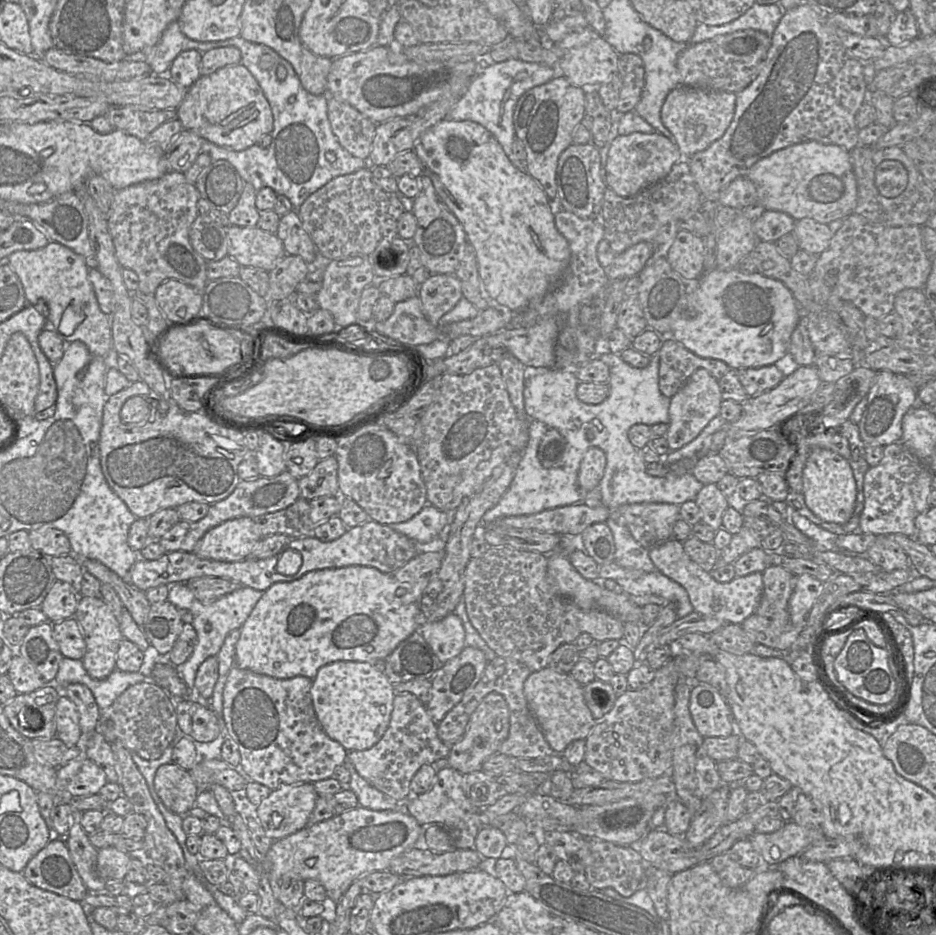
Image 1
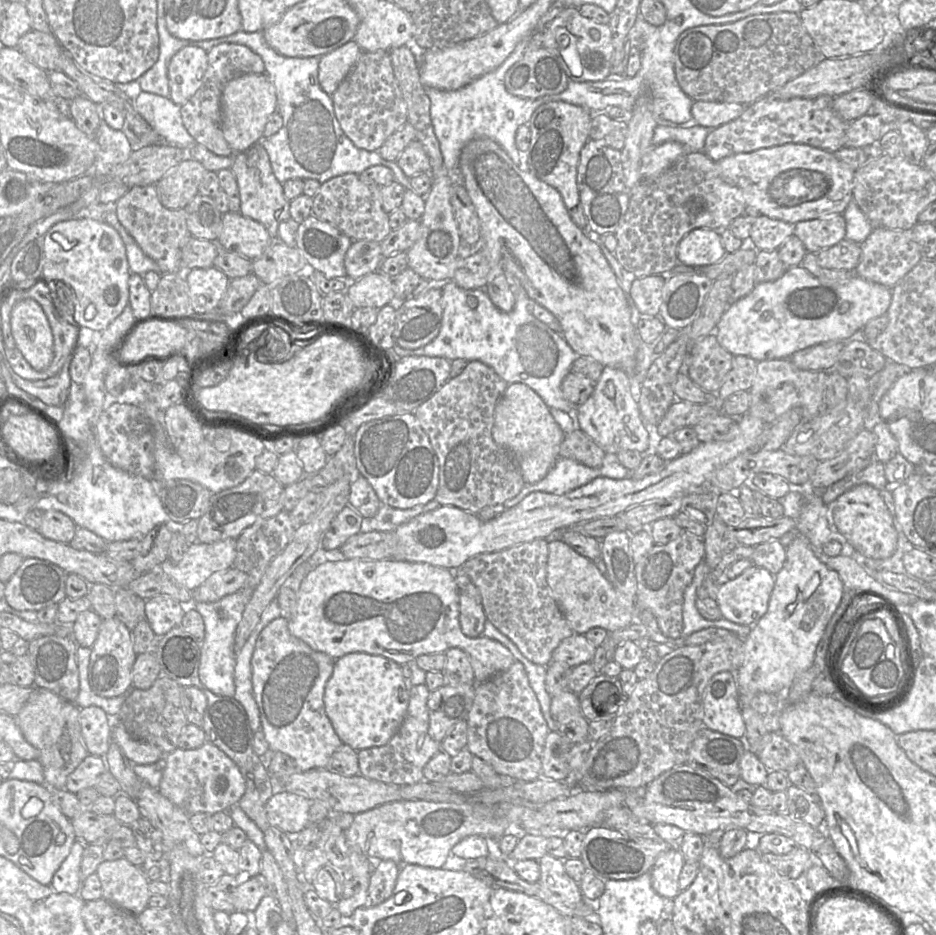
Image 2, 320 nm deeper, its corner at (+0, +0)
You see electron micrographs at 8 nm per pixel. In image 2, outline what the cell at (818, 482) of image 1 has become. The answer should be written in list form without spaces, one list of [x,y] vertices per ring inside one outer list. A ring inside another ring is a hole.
[[[860,484],[828,504],[827,518],[832,532],[837,530],[862,555],[873,559],[891,557],[897,548],[898,533],[894,520],[880,494],[869,484]]]

